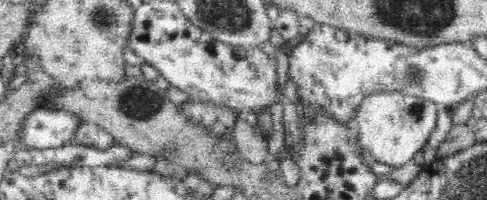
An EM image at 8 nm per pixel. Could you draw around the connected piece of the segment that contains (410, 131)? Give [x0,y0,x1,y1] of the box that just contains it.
[353,91,440,168]

